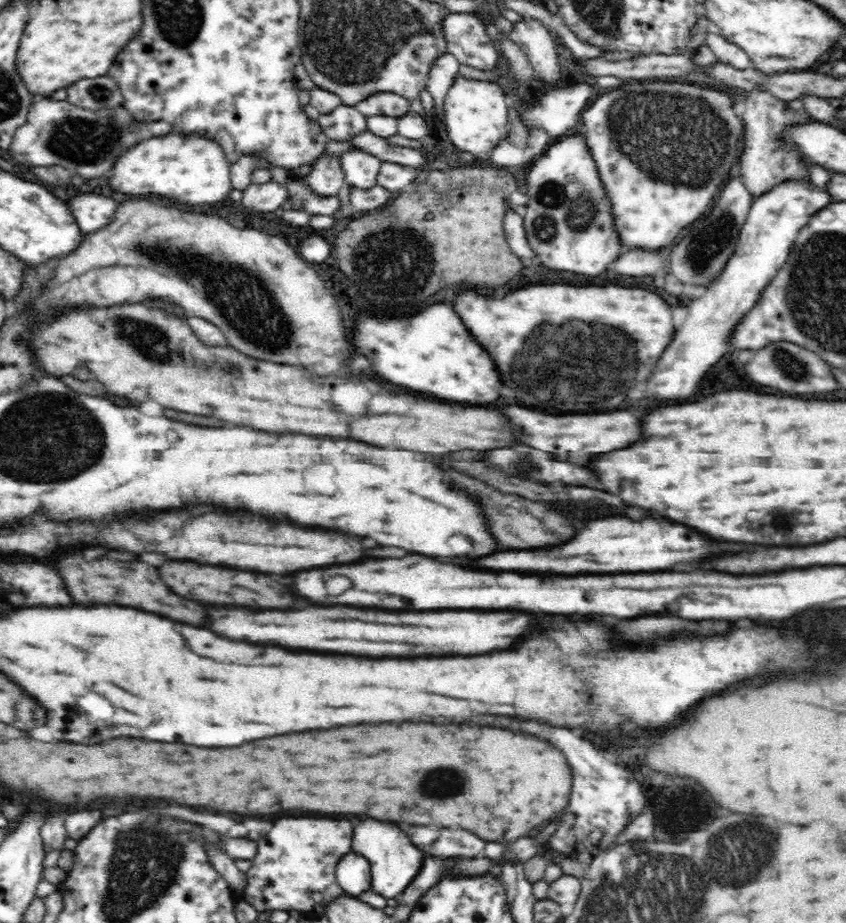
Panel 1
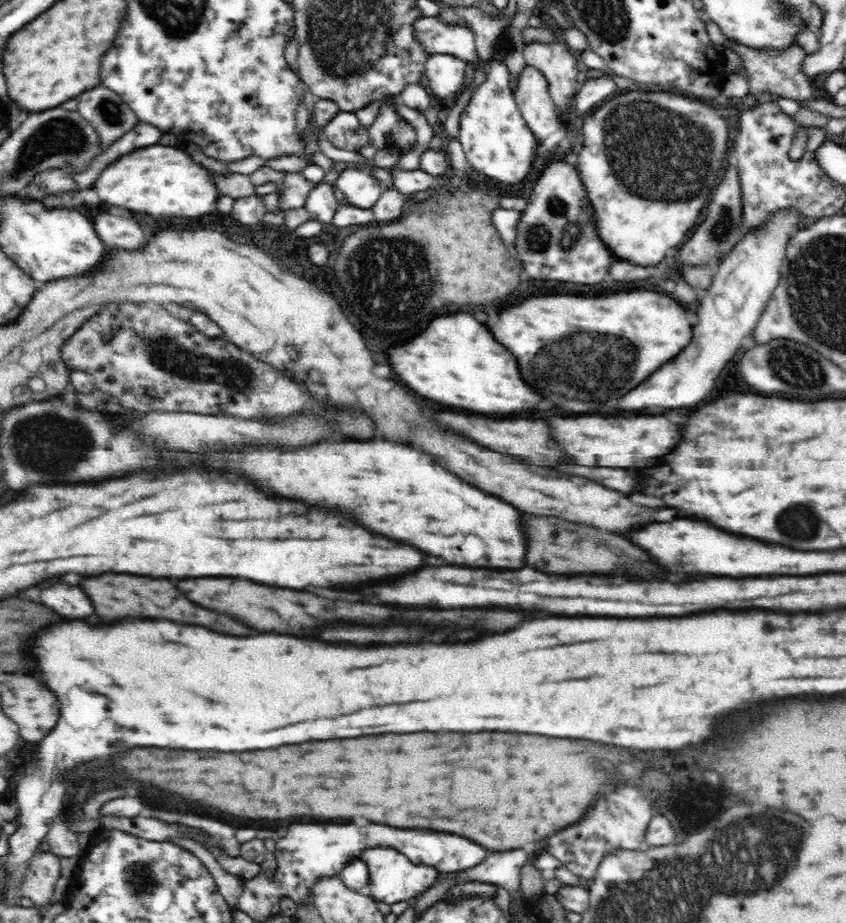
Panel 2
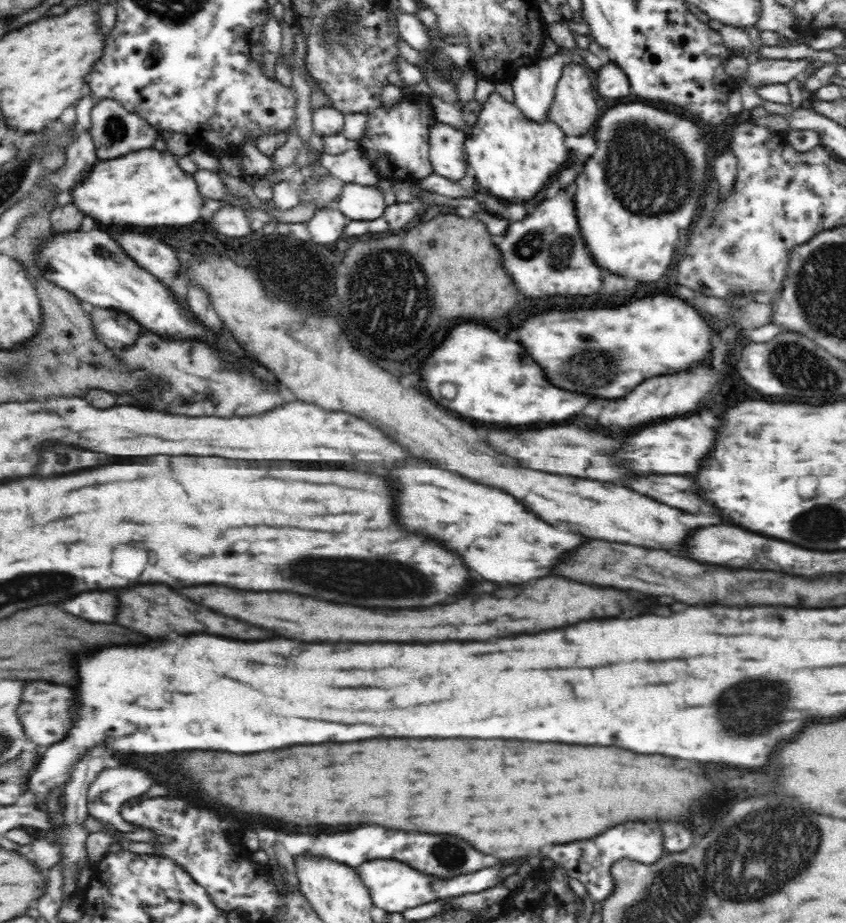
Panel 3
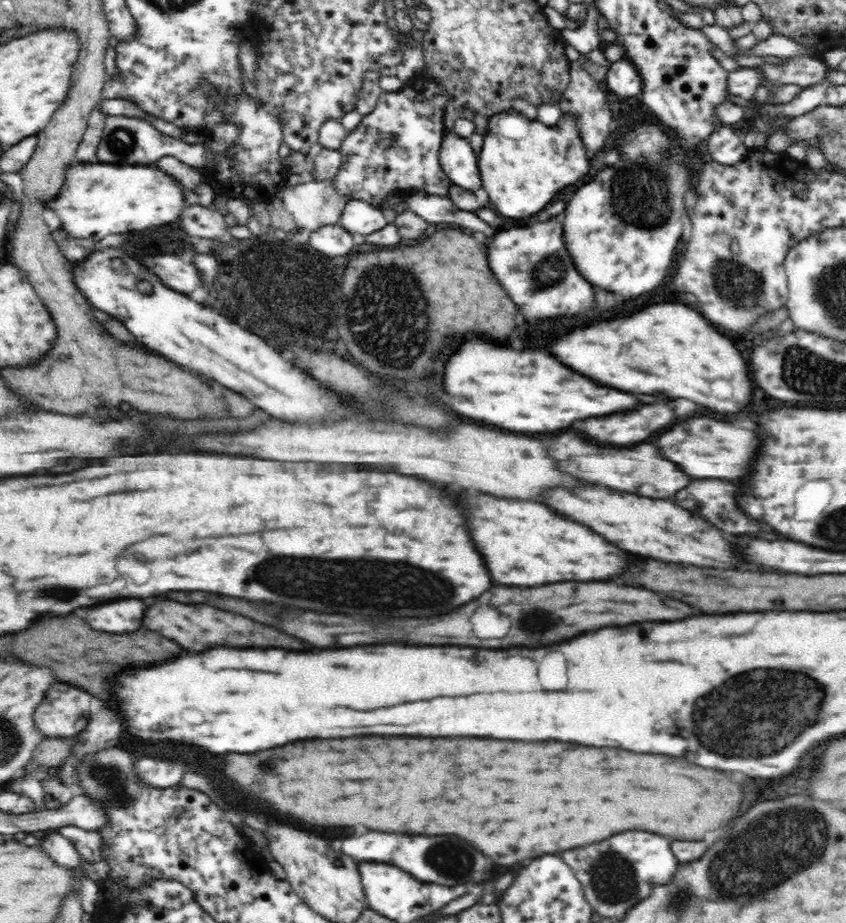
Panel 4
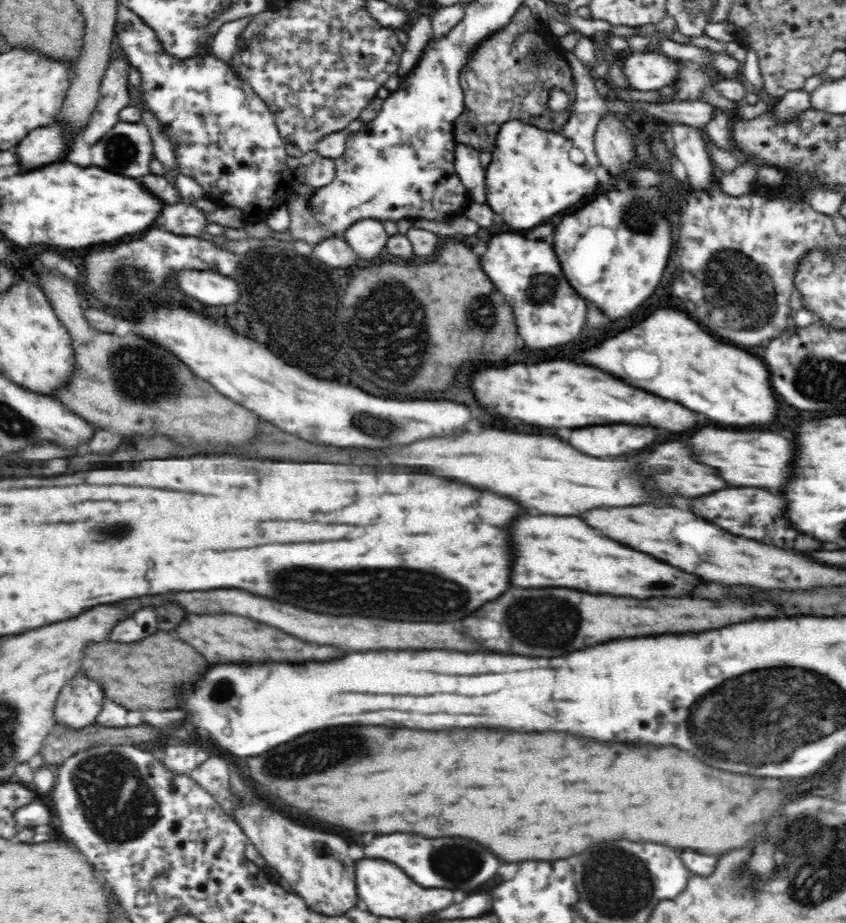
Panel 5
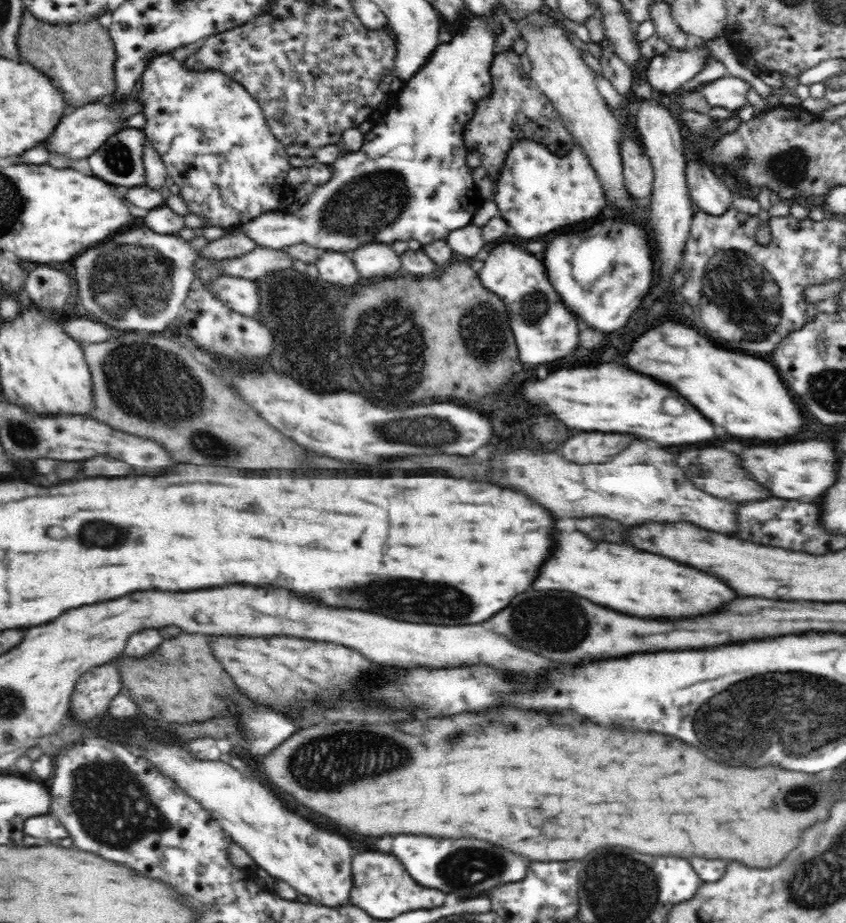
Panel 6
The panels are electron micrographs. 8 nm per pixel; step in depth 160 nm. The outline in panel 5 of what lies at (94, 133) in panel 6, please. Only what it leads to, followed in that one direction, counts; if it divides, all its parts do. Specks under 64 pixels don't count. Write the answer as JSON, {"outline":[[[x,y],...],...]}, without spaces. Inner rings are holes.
{"outline":[[[54,127],[38,128],[30,132],[20,146],[15,148],[18,155],[18,164],[23,169],[38,168],[42,164],[50,164],[50,161],[58,163],[58,160],[65,160],[66,155],[62,155],[62,142],[58,138],[58,130]]]}

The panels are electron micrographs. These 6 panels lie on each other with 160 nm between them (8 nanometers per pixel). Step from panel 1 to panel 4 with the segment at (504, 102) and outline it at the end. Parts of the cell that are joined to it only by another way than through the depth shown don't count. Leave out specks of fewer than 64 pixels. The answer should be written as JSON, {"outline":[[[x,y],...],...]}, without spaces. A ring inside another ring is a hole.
{"outline":[[[515,109],[495,113],[487,121],[486,138],[482,152],[478,154],[478,168],[484,190],[488,193],[489,204],[498,214],[506,218],[528,218],[542,208],[550,208],[550,202],[560,202],[564,188],[581,182],[590,170],[590,154],[580,139],[580,127],[574,114],[562,114],[555,125],[547,126],[537,119],[528,119]]]}

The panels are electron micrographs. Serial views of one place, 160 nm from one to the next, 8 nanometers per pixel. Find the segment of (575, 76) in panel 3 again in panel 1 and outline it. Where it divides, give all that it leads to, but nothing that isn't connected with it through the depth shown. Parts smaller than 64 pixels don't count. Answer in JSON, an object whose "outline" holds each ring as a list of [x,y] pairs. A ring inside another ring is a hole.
{"outline":[[[524,18],[524,21],[513,24],[509,38],[528,57],[538,83],[543,86],[558,86],[558,82],[562,80],[562,68],[558,59],[558,47],[550,36],[550,30],[546,29],[538,19]]]}

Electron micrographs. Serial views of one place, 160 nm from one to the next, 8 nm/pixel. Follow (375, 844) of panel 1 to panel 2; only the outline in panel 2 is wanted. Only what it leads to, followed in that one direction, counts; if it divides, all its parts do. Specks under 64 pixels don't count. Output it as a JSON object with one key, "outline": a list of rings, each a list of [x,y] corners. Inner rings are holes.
{"outline":[[[372,848],[361,852],[361,859],[366,864],[369,872],[369,887],[371,897],[378,902],[396,904],[396,902],[407,902],[426,892],[436,880],[439,872],[432,866],[416,863],[402,856],[400,852],[392,848]]]}

